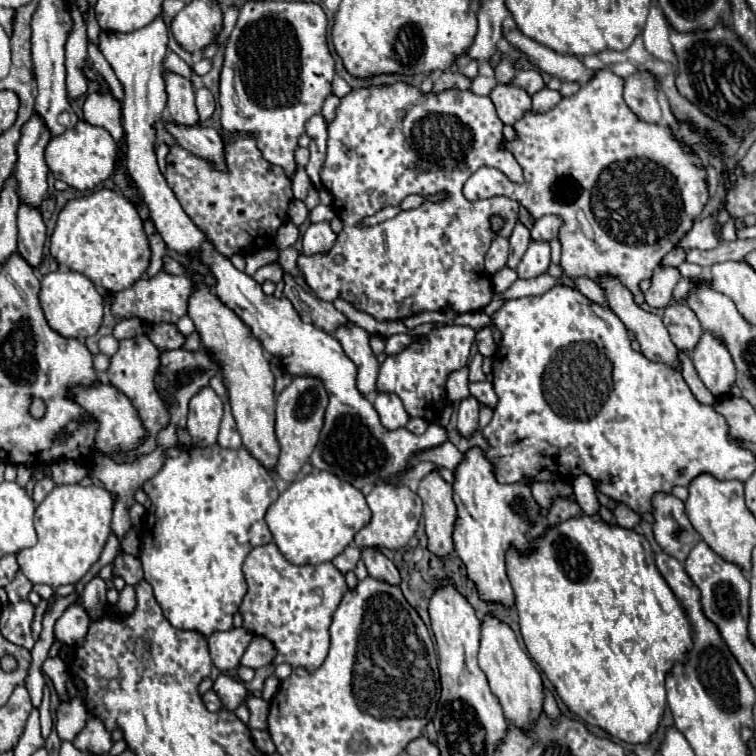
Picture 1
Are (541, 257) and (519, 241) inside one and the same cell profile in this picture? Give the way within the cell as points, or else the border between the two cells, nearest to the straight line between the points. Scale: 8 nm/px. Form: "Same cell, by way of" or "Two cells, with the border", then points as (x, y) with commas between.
Two cells, with the border (516, 269), (532, 239)

